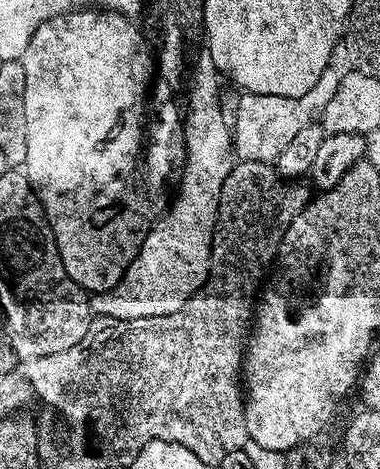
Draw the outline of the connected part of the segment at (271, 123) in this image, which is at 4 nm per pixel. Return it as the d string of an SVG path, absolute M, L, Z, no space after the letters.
M205 46L199 50L187 82L187 110L185 106L182 119L185 157L177 193L169 209L145 236L123 279L104 294L90 295L92 315L125 320L165 316L169 312L177 312L177 308L188 302L203 287L212 263L211 237L215 231L219 197L233 165L231 133L235 133L234 157L238 161L274 163L293 136L305 125L311 124L337 92L341 74L339 70L329 68L321 72L321 80L317 80L305 96L286 98L240 93L232 130L225 124L225 116L221 112L223 80L213 61L213 54Z

